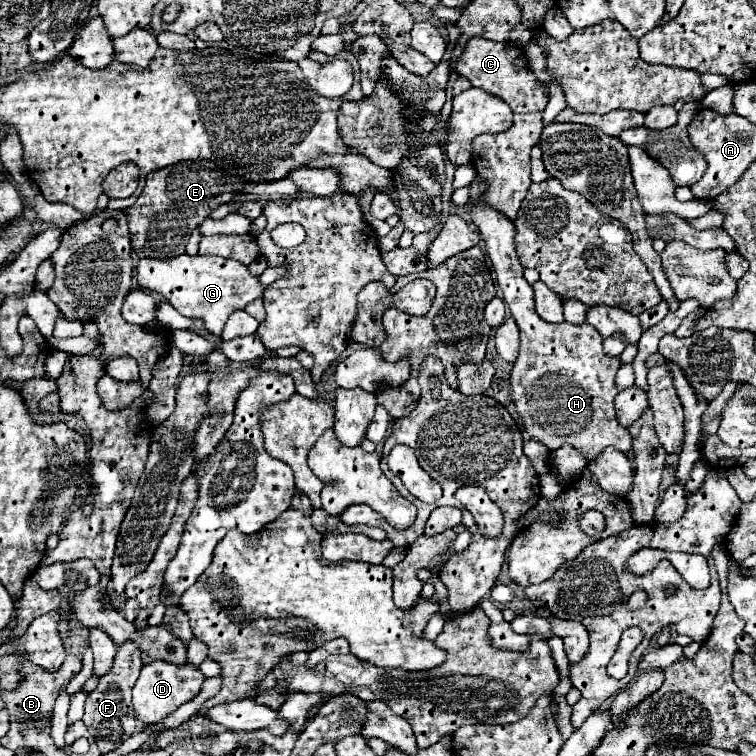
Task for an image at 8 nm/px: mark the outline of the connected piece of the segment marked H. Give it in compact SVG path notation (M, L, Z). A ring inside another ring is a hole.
M478 208L470 218L486 242L486 252L494 264L502 296L520 328L520 354L510 374L510 396L526 432L548 450L558 450L564 444L574 446L588 464L608 446L628 454L632 450L632 436L620 426L614 410L620 356L608 356L602 350L602 336L594 326L586 322L550 324L536 314L532 286L526 282L524 266L516 258L514 222L498 216L498 212L486 212L486 208ZM544 376L568 380L540 380Z

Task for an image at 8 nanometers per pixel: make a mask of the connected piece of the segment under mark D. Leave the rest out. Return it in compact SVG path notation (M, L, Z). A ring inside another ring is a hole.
M150 662L142 668L134 688L132 688L132 706L134 712L140 716L140 720L144 724L156 724L162 718L166 718L168 714L172 714L178 706L182 706L184 702L192 700L200 688L202 688L204 676L200 670L196 670L192 664L184 664L184 666L174 666L168 662Z

